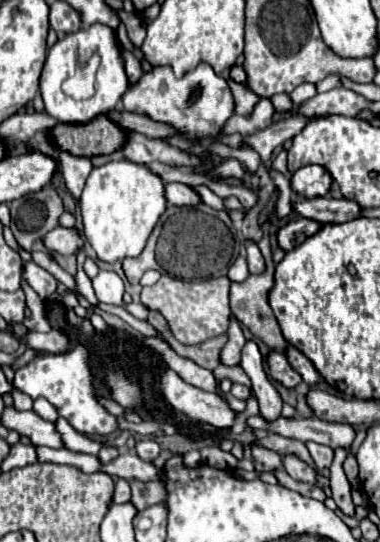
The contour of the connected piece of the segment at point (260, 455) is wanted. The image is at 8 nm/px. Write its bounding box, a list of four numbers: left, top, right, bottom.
[254,445,282,473]

